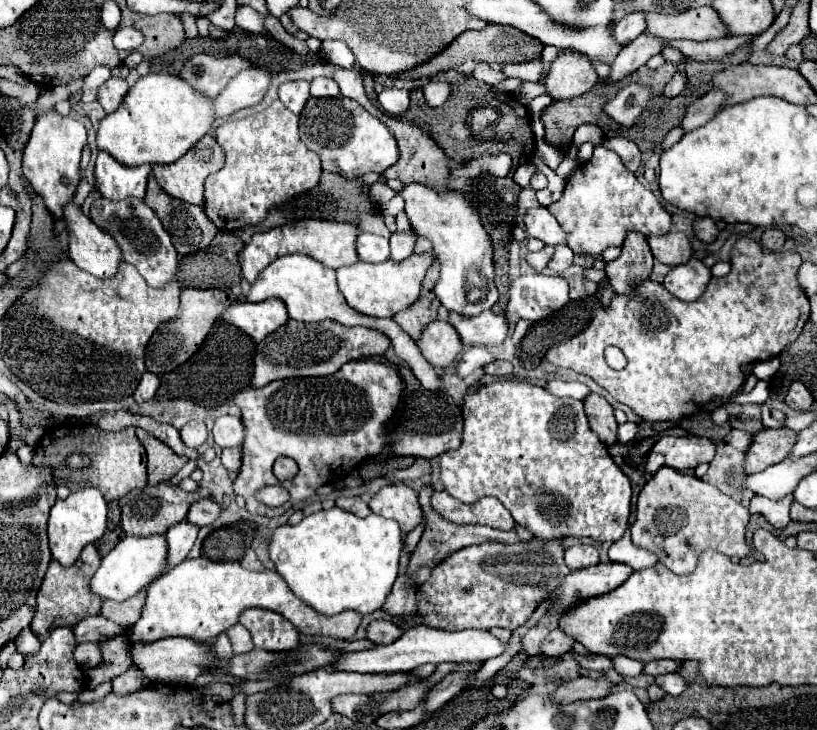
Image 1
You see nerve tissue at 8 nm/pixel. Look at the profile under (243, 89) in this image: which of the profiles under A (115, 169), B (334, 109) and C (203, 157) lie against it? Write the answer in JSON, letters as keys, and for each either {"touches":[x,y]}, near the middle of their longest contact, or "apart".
{"A":"apart","B":"apart","C":"apart"}

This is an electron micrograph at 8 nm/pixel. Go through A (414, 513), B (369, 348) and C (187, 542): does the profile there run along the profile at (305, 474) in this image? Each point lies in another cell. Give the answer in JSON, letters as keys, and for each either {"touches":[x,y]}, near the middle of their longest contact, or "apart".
{"A":"apart","B":{"touches":[314,376]},"C":"apart"}

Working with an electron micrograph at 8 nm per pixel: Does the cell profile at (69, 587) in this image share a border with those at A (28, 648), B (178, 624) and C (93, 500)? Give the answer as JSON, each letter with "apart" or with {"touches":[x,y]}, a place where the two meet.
{"A":{"touches":[35,634]},"B":"apart","C":{"touches":[75,560]}}

